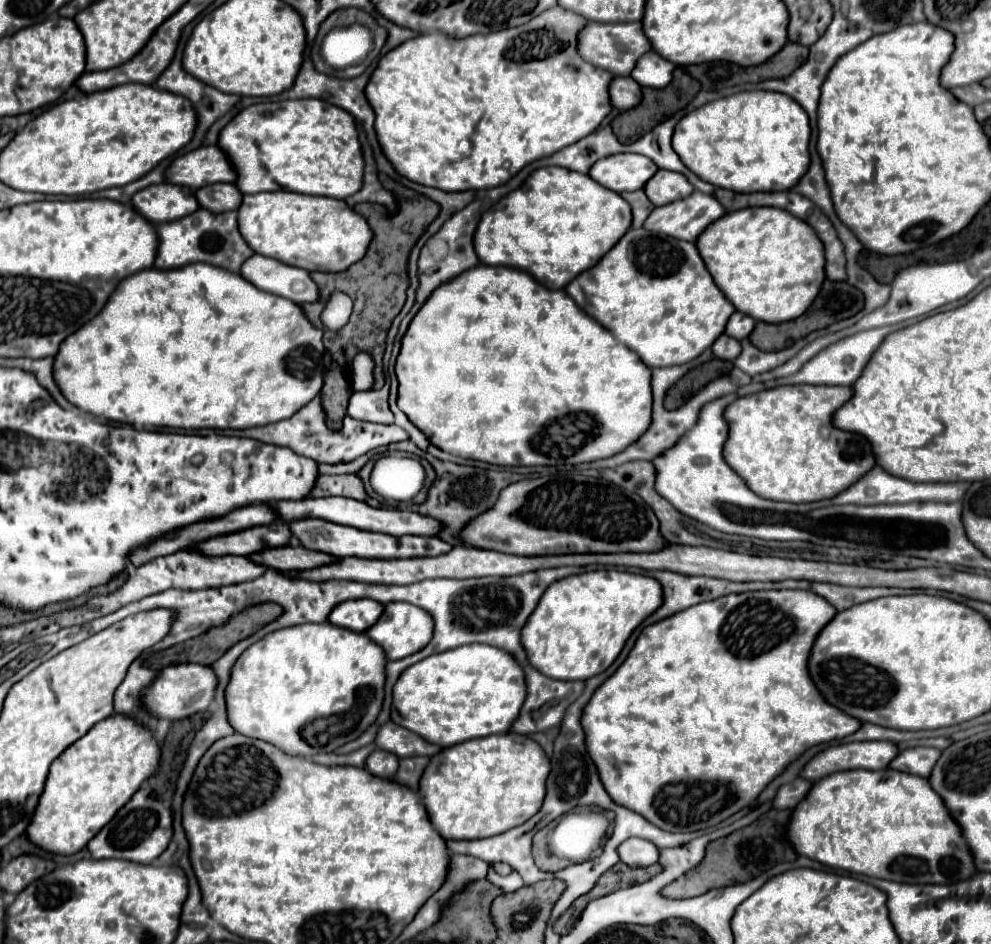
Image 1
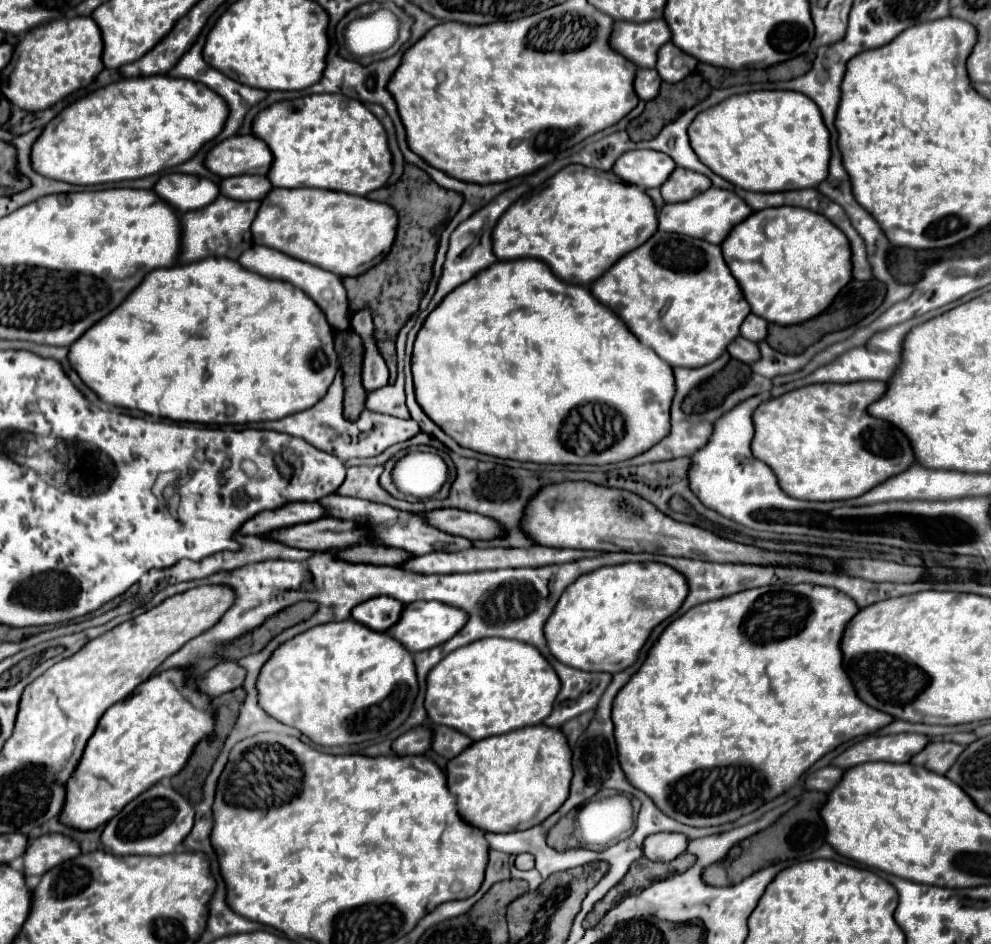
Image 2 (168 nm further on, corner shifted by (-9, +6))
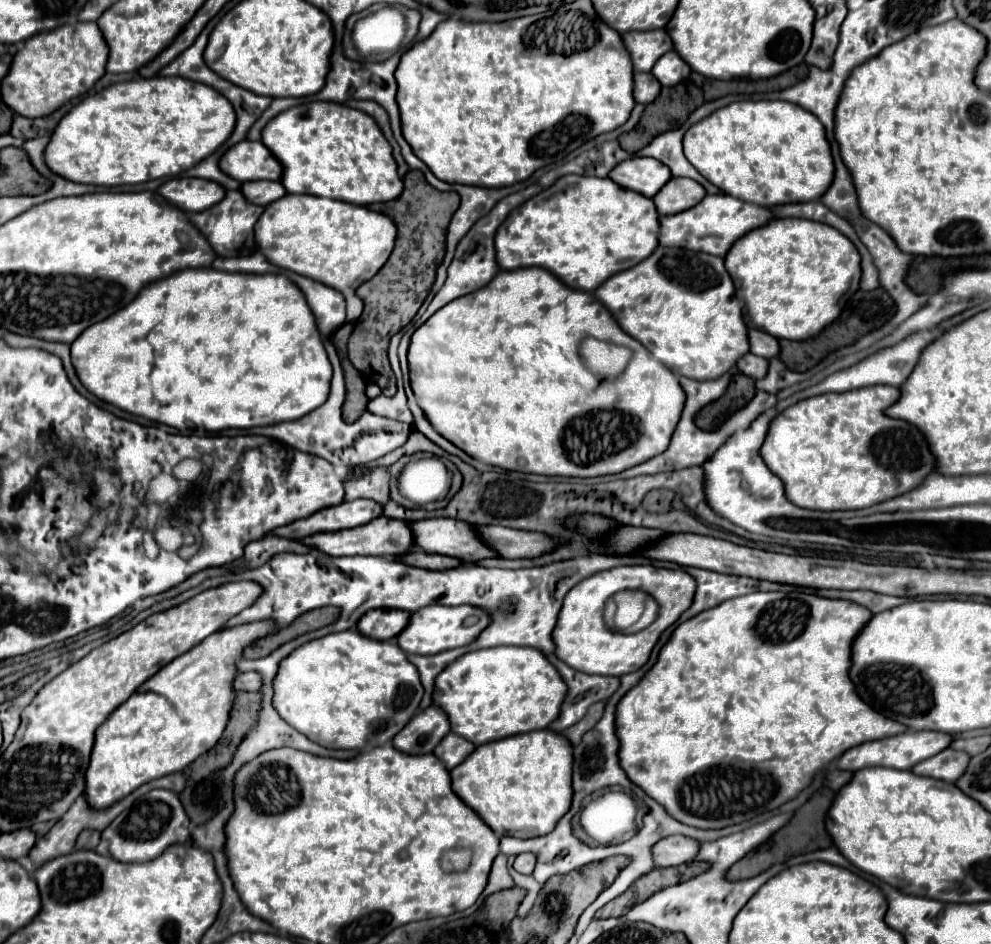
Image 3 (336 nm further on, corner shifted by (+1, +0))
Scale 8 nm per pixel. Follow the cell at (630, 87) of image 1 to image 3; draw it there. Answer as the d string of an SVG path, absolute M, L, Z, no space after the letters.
M650 72L634 74L634 100L640 104L650 104L660 94L660 82Z

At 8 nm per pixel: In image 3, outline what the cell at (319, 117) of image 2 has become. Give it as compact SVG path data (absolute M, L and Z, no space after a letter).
M308 102L278 114L262 132L262 142L284 166L282 186L288 194L312 194L366 206L402 194L398 164L380 126L366 112L336 102Z

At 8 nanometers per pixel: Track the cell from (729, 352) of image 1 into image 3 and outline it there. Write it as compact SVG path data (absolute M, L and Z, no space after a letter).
M746 354L742 358L742 362L738 362L738 370L754 380L758 378L764 378L766 376L766 370L768 370L768 360L766 358L758 358L754 354Z

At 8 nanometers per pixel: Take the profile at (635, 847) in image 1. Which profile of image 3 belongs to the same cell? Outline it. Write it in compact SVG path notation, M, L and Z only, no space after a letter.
M668 836L668 838L662 838L654 846L652 854L654 854L656 866L668 868L668 866L680 866L680 864L694 860L698 850L700 850L700 842L694 838Z

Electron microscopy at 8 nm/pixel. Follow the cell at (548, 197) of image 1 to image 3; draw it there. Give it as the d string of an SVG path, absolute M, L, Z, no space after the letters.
M562 176L514 212L496 232L500 268L540 266L574 290L596 290L606 278L636 266L658 246L660 222L652 198L620 188L610 178Z

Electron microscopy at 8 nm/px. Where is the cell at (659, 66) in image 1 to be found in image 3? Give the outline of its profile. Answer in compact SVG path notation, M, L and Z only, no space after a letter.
M674 50L666 52L652 68L652 74L658 78L662 86L676 86L678 82L686 80L690 72L692 68Z

